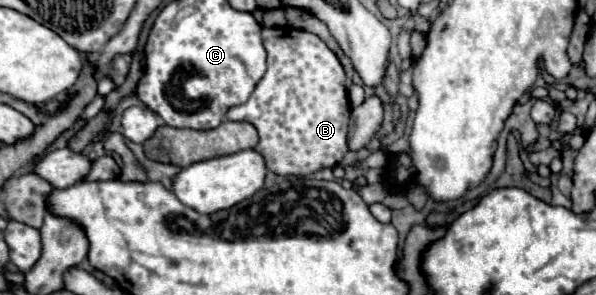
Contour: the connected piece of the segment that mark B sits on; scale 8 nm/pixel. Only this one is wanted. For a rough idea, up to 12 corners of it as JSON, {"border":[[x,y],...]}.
{"border":[[263,28],[267,72],[227,120],[279,176],[337,166],[351,112],[319,36]]}

